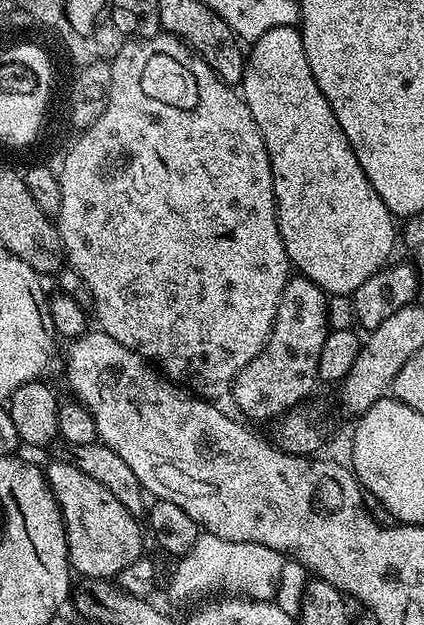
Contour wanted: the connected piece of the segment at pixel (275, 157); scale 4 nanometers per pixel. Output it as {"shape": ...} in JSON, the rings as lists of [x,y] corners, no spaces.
{"shape":[[[293,26],[291,28],[266,30],[266,34],[262,34],[262,38],[258,38],[251,45],[251,48],[252,53],[249,51],[244,61],[242,95],[246,102],[246,106],[250,110],[250,114],[254,114],[254,122],[258,122],[258,130],[266,142],[266,150],[268,151],[270,166],[272,167],[272,177],[274,178],[276,217],[280,223],[282,242],[288,251],[289,261],[291,261],[295,267],[297,264],[297,266],[300,267],[297,269],[299,269],[303,275],[309,276],[325,294],[346,296],[354,293],[358,290],[358,286],[362,286],[362,282],[366,282],[366,278],[370,278],[375,272],[379,272],[381,268],[389,263],[390,257],[388,257],[388,255],[391,254],[392,247],[395,246],[396,240],[398,244],[397,221],[394,219],[391,210],[386,206],[386,202],[382,202],[382,198],[378,198],[378,190],[374,190],[374,186],[370,186],[370,178],[366,178],[366,174],[362,170],[362,166],[358,162],[358,158],[354,154],[354,150],[350,146],[346,134],[342,130],[342,126],[338,126],[338,118],[334,114],[330,102],[326,102],[326,94],[322,94],[322,90],[318,90],[318,82],[314,82],[314,74],[310,70],[310,62],[306,58],[304,37],[301,29]]]}

